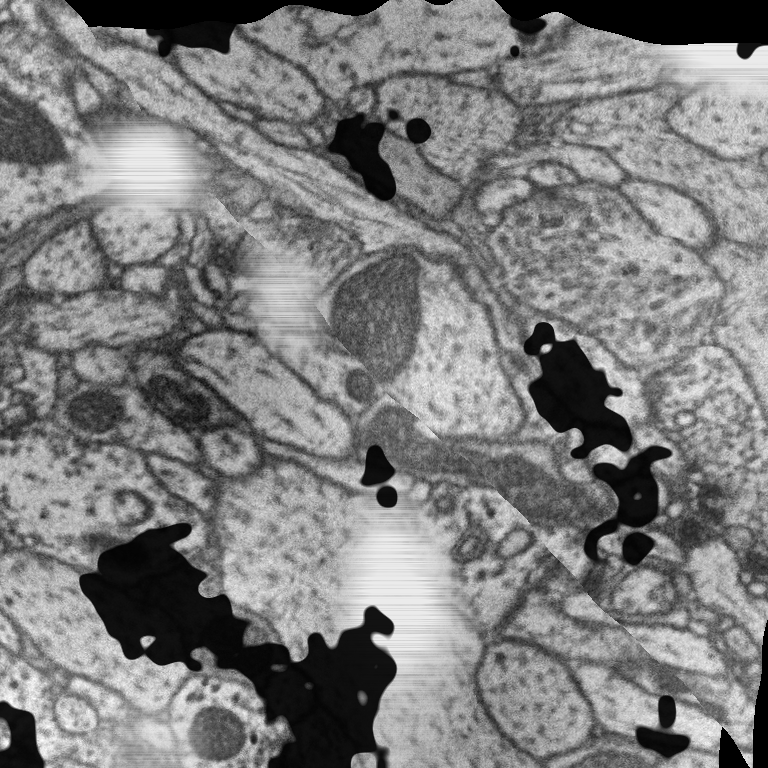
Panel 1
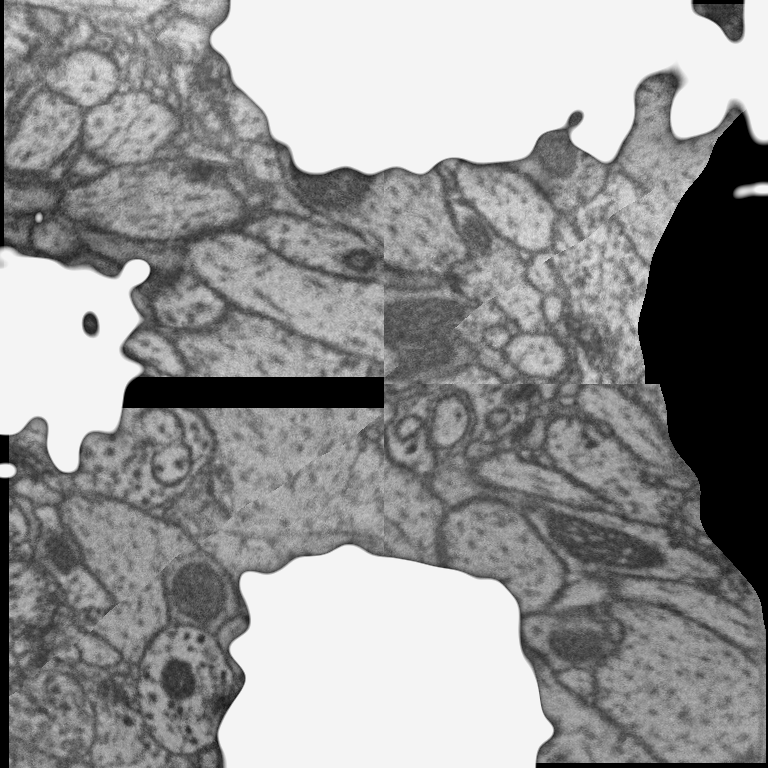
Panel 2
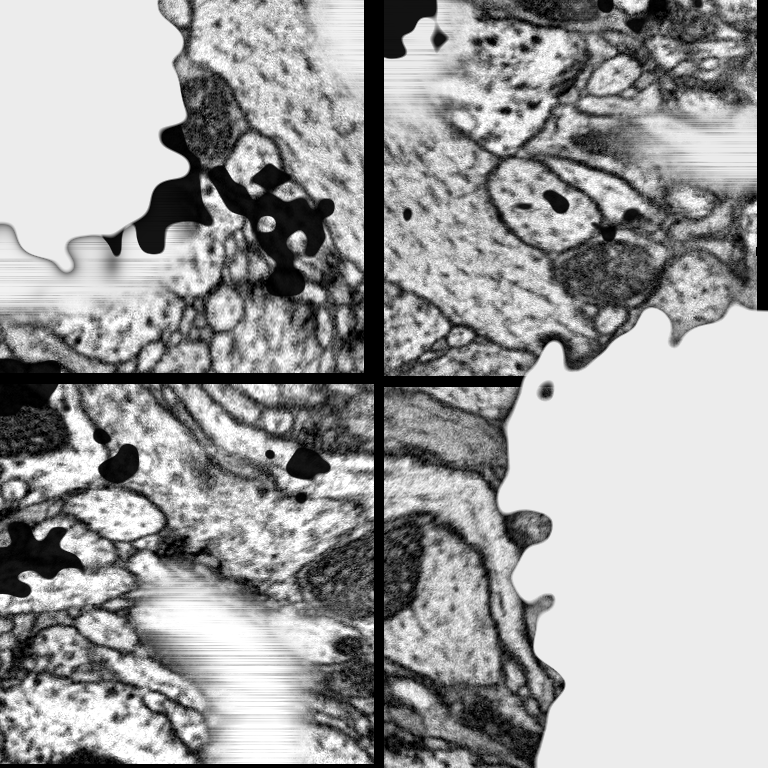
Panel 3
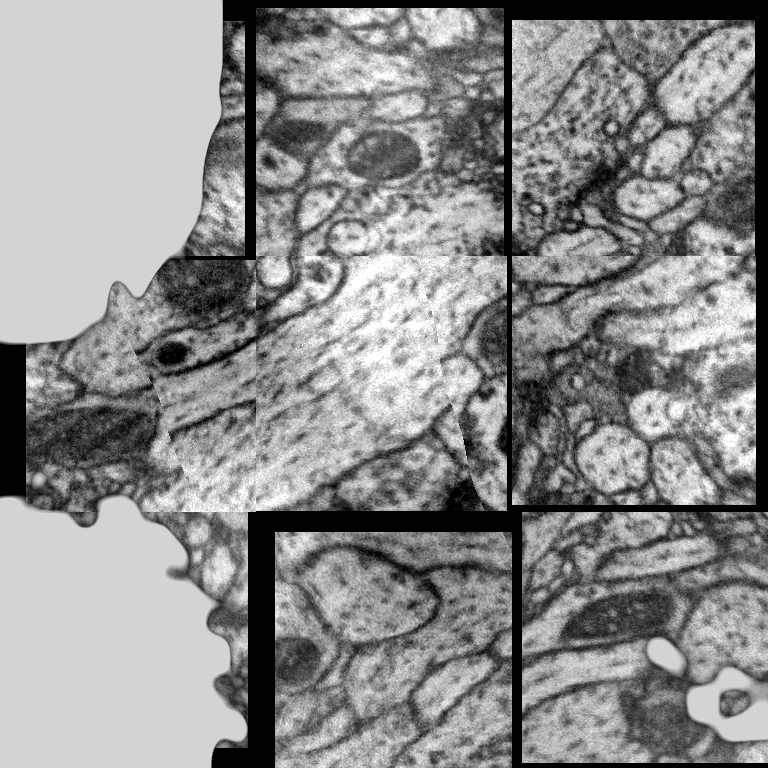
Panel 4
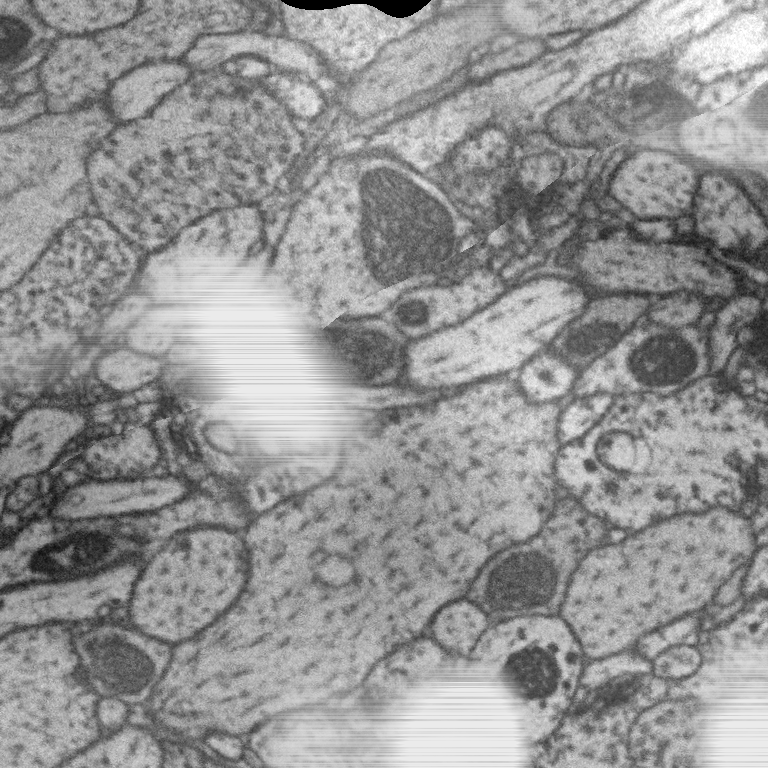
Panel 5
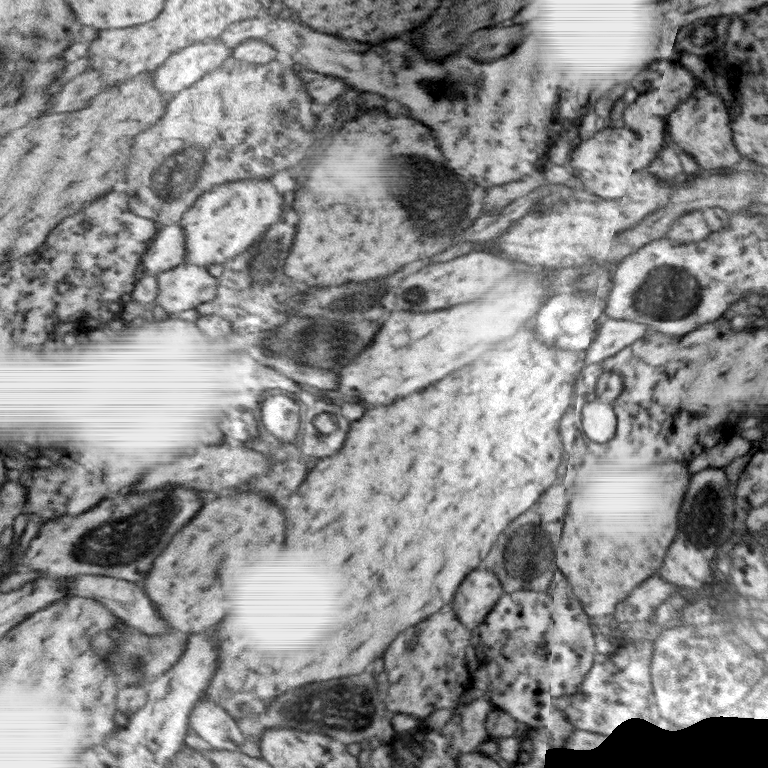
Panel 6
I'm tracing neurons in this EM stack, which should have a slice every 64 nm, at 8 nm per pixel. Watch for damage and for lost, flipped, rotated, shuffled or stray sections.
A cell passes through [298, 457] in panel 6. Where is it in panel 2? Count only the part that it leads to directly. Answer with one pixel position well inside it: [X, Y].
[449, 477]

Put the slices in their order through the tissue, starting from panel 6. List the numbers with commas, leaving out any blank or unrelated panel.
6, 2, 4, 5, 1, 3

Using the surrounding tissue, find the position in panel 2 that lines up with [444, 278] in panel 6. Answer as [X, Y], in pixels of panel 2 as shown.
[320, 241]

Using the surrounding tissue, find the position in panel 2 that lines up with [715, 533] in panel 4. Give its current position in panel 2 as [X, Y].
[506, 458]

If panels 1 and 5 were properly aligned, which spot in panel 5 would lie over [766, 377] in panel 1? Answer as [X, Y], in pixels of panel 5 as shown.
[23, 242]

